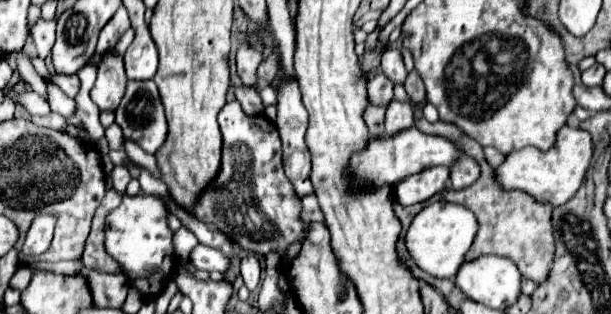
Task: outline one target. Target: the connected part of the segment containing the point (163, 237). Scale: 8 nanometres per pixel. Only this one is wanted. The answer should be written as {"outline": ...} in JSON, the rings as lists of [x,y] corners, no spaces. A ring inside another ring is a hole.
{"outline":[[[124,195],[122,203],[106,217],[106,251],[120,263],[122,271],[132,281],[132,287],[136,287],[144,297],[162,293],[174,273],[176,256],[168,215],[168,205],[158,195]]]}

